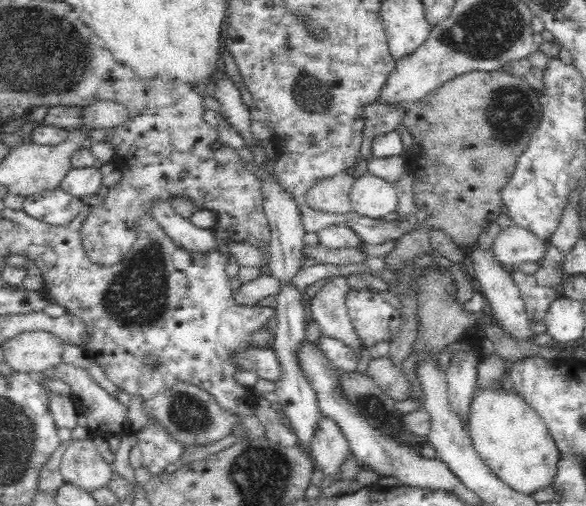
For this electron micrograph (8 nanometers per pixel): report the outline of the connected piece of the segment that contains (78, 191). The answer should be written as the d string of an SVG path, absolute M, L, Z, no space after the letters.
M76 167L70 169L64 179L60 182L59 189L62 189L68 196L84 198L96 194L102 187L101 171L93 167Z

